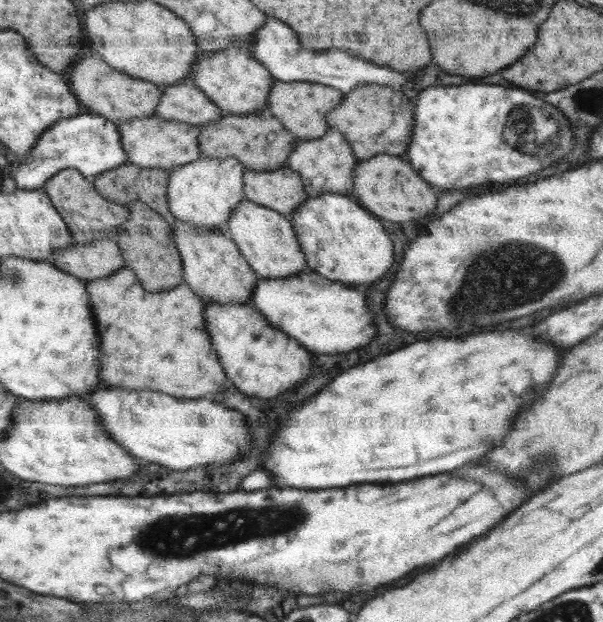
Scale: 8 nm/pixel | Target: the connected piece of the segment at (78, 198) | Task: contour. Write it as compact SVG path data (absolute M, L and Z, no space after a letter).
M74 168L63 169L53 175L44 185L54 209L66 222L73 241L77 243L90 243L95 239L115 239L119 225L126 223L129 218L127 207L101 197L95 190L92 179L89 180Z

